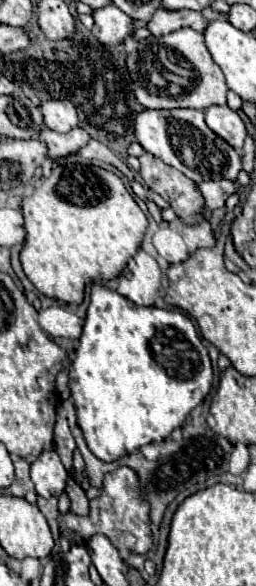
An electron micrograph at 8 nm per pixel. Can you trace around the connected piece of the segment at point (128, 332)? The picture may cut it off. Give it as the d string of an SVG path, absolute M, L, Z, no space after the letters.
M94 285L76 359L70 363L70 391L88 449L102 461L116 461L148 443L164 441L212 389L212 363L194 323L182 311L136 307L116 291Z

